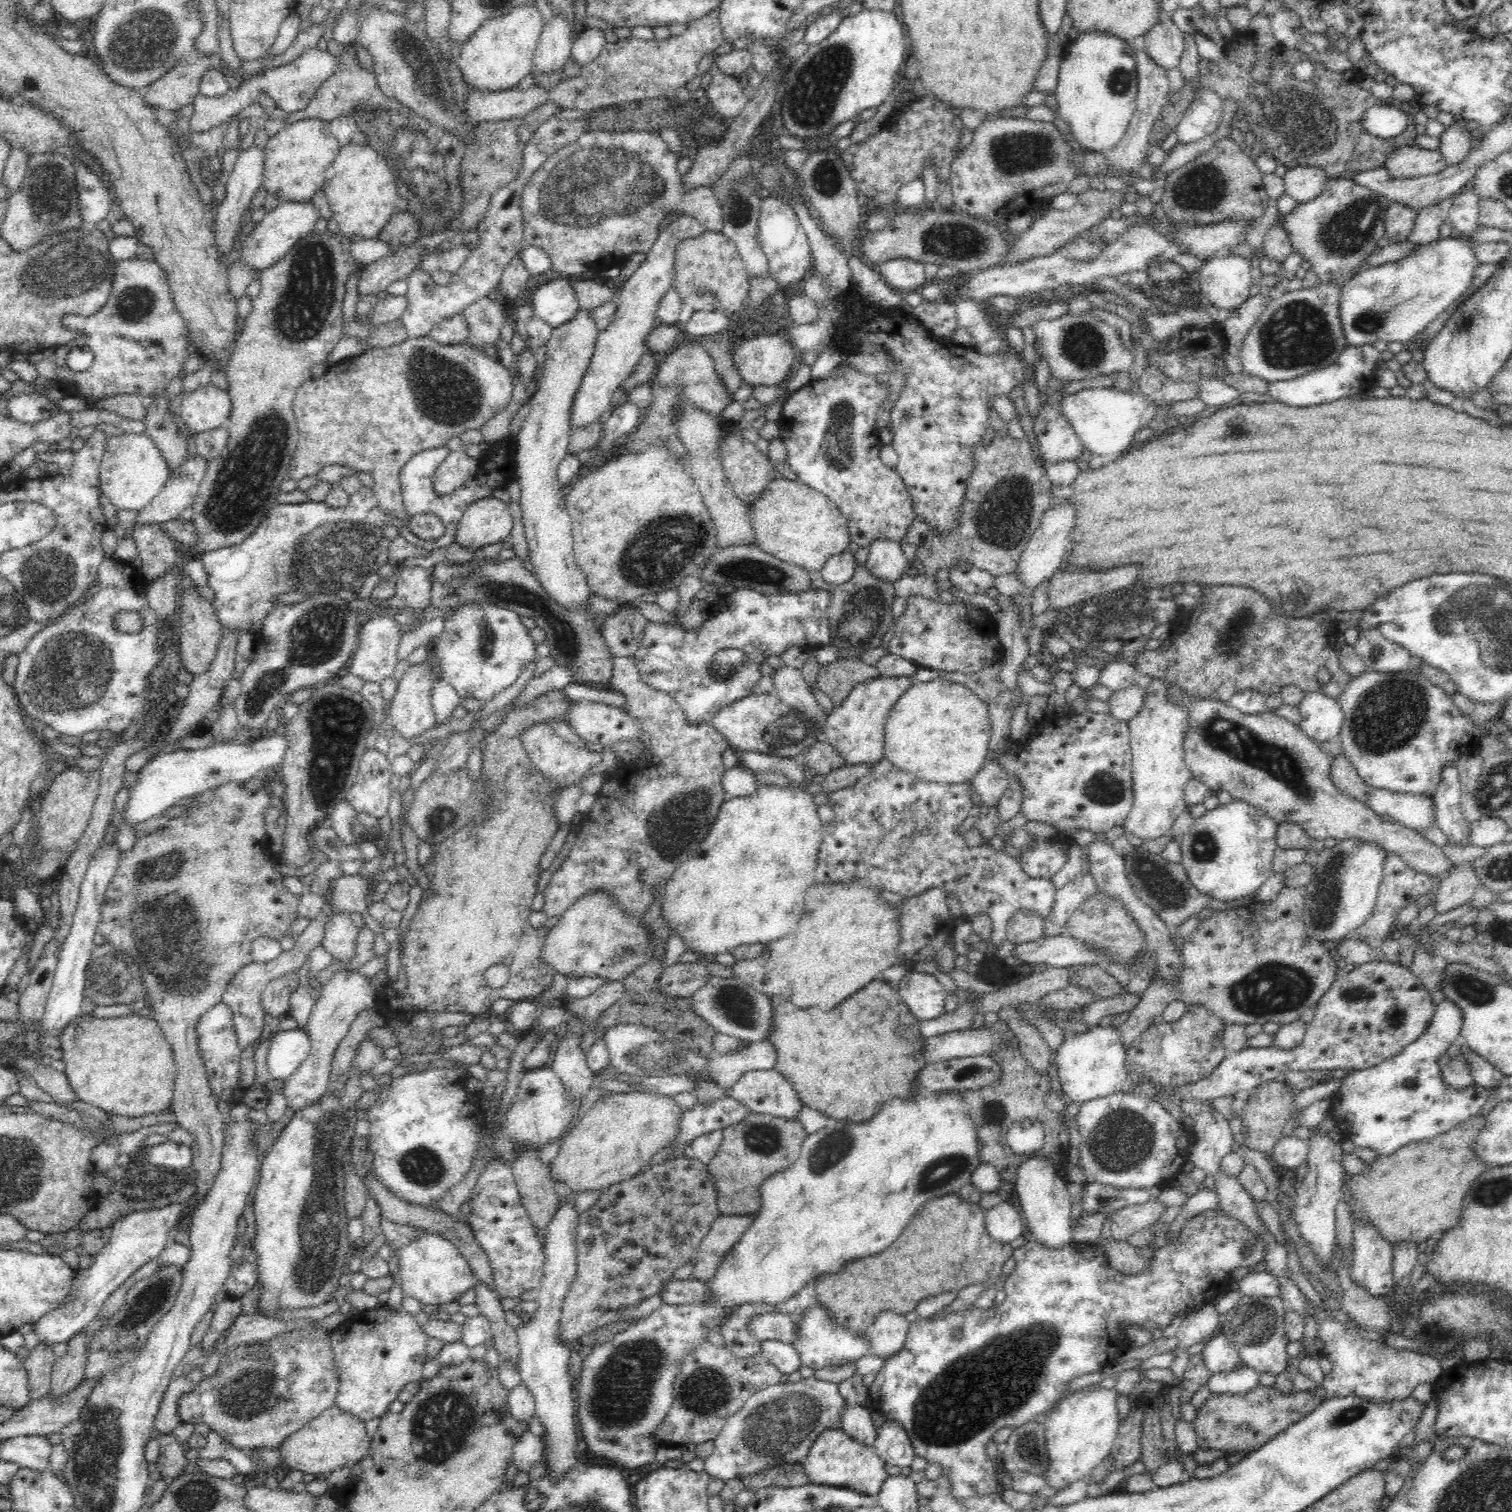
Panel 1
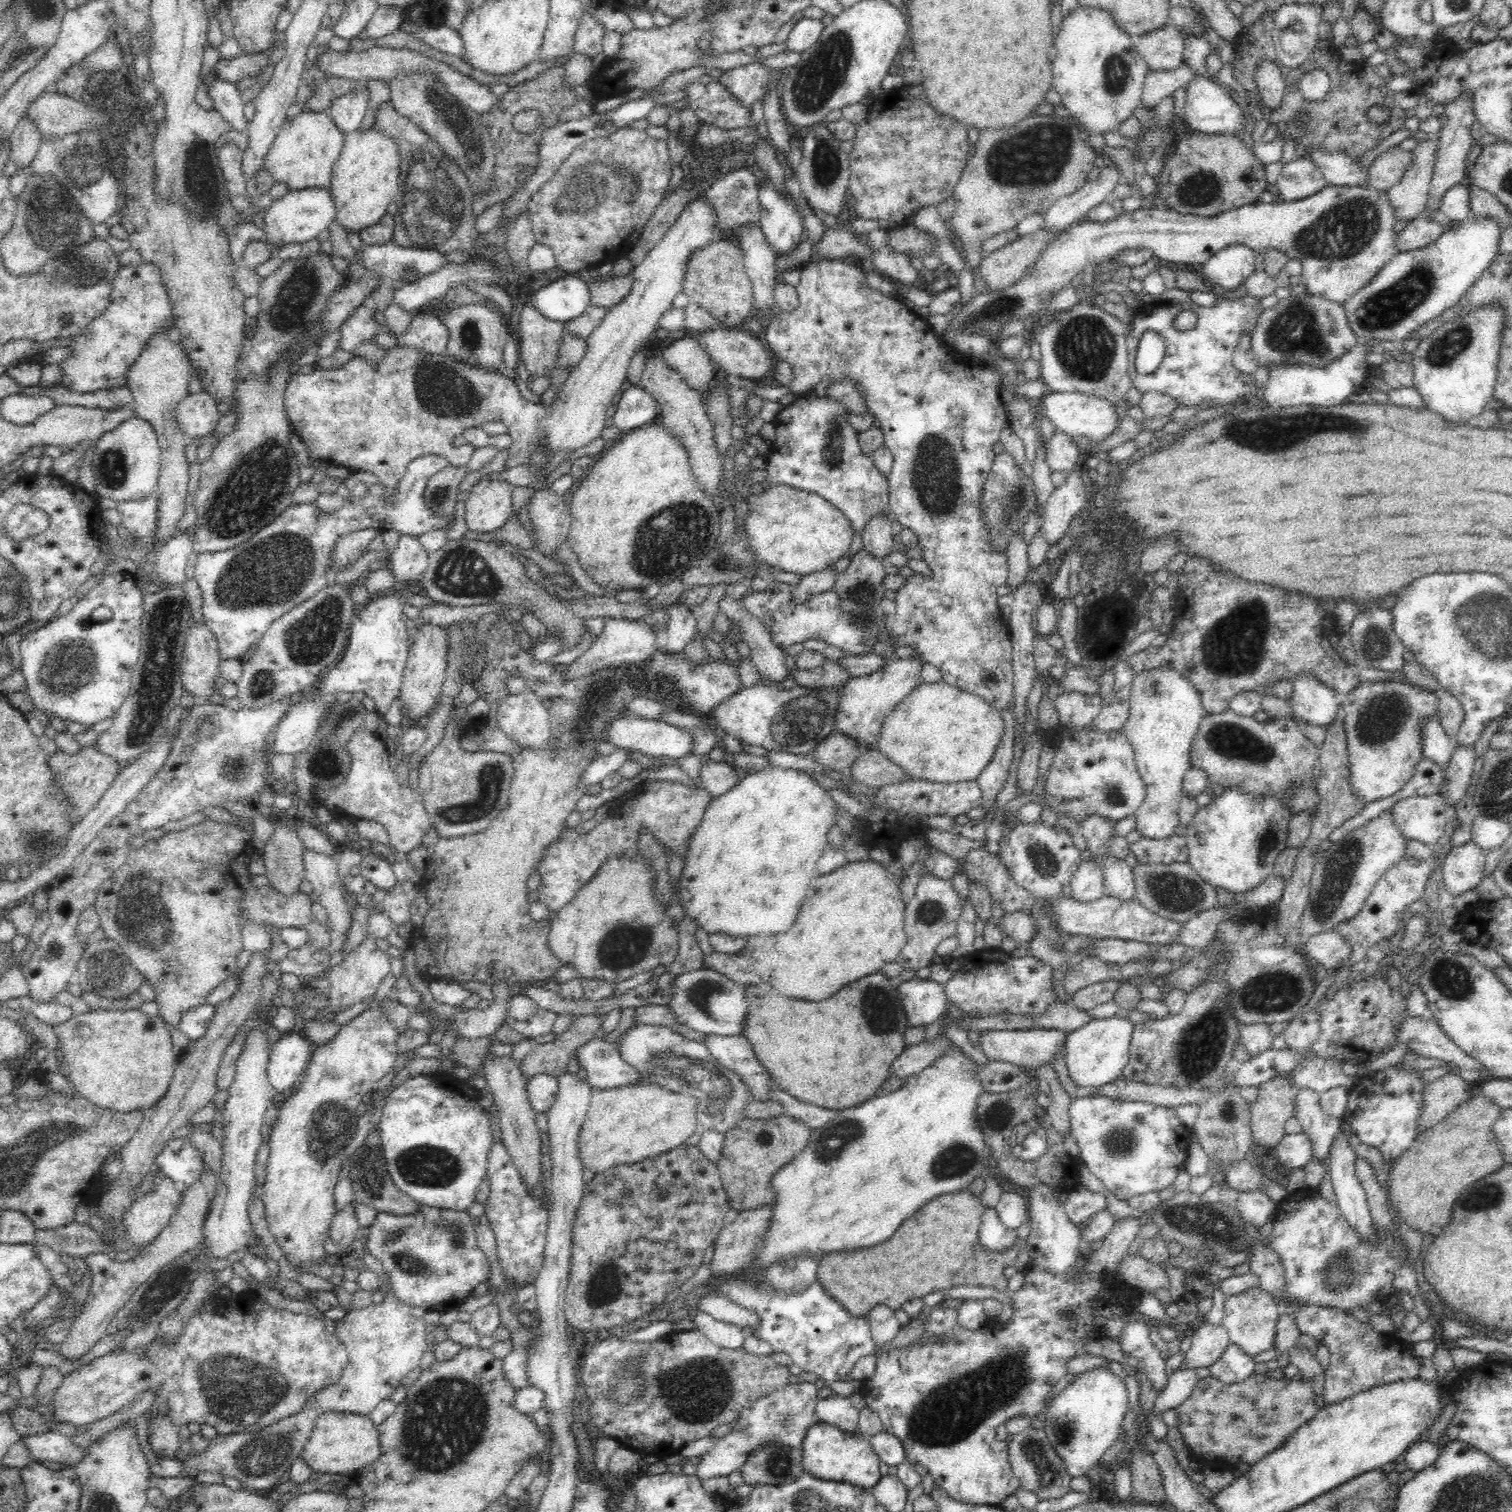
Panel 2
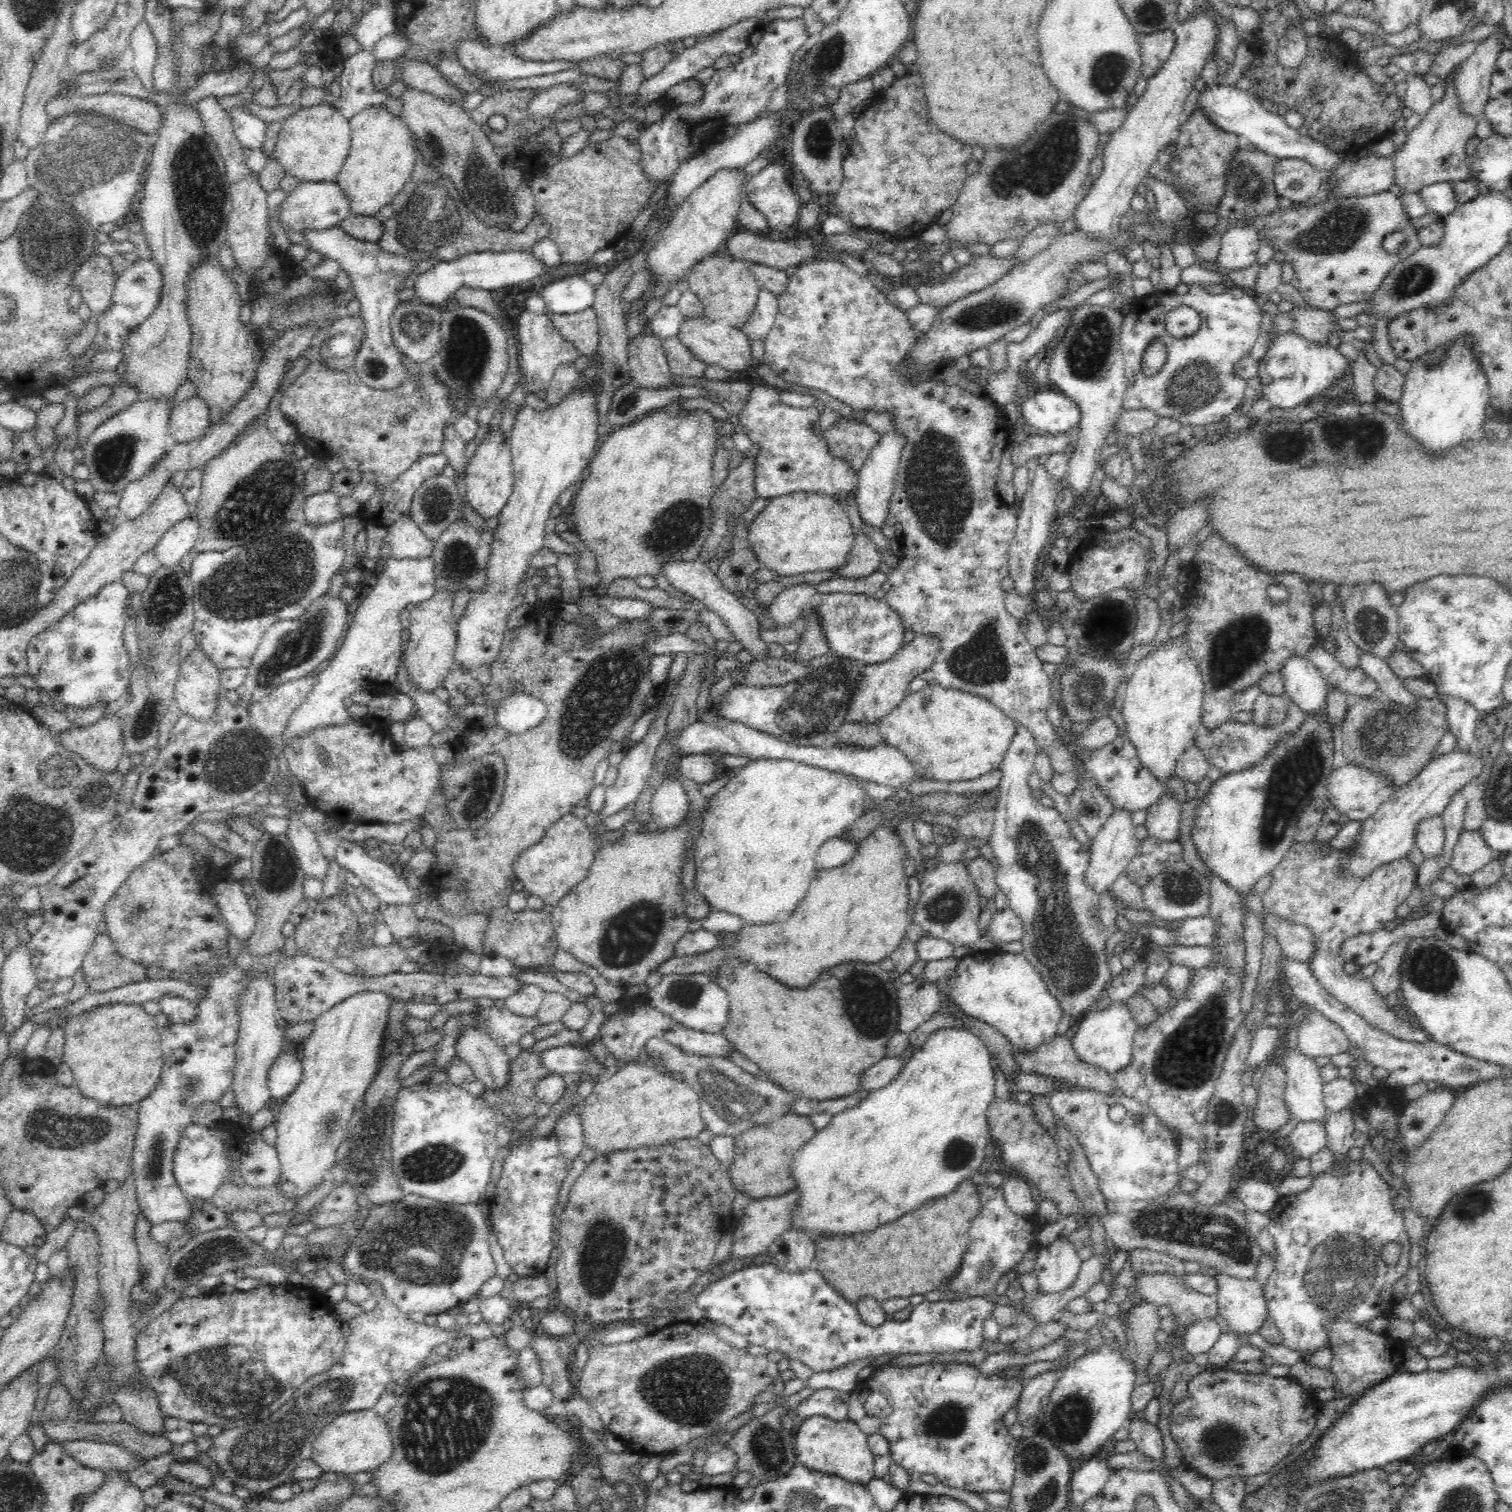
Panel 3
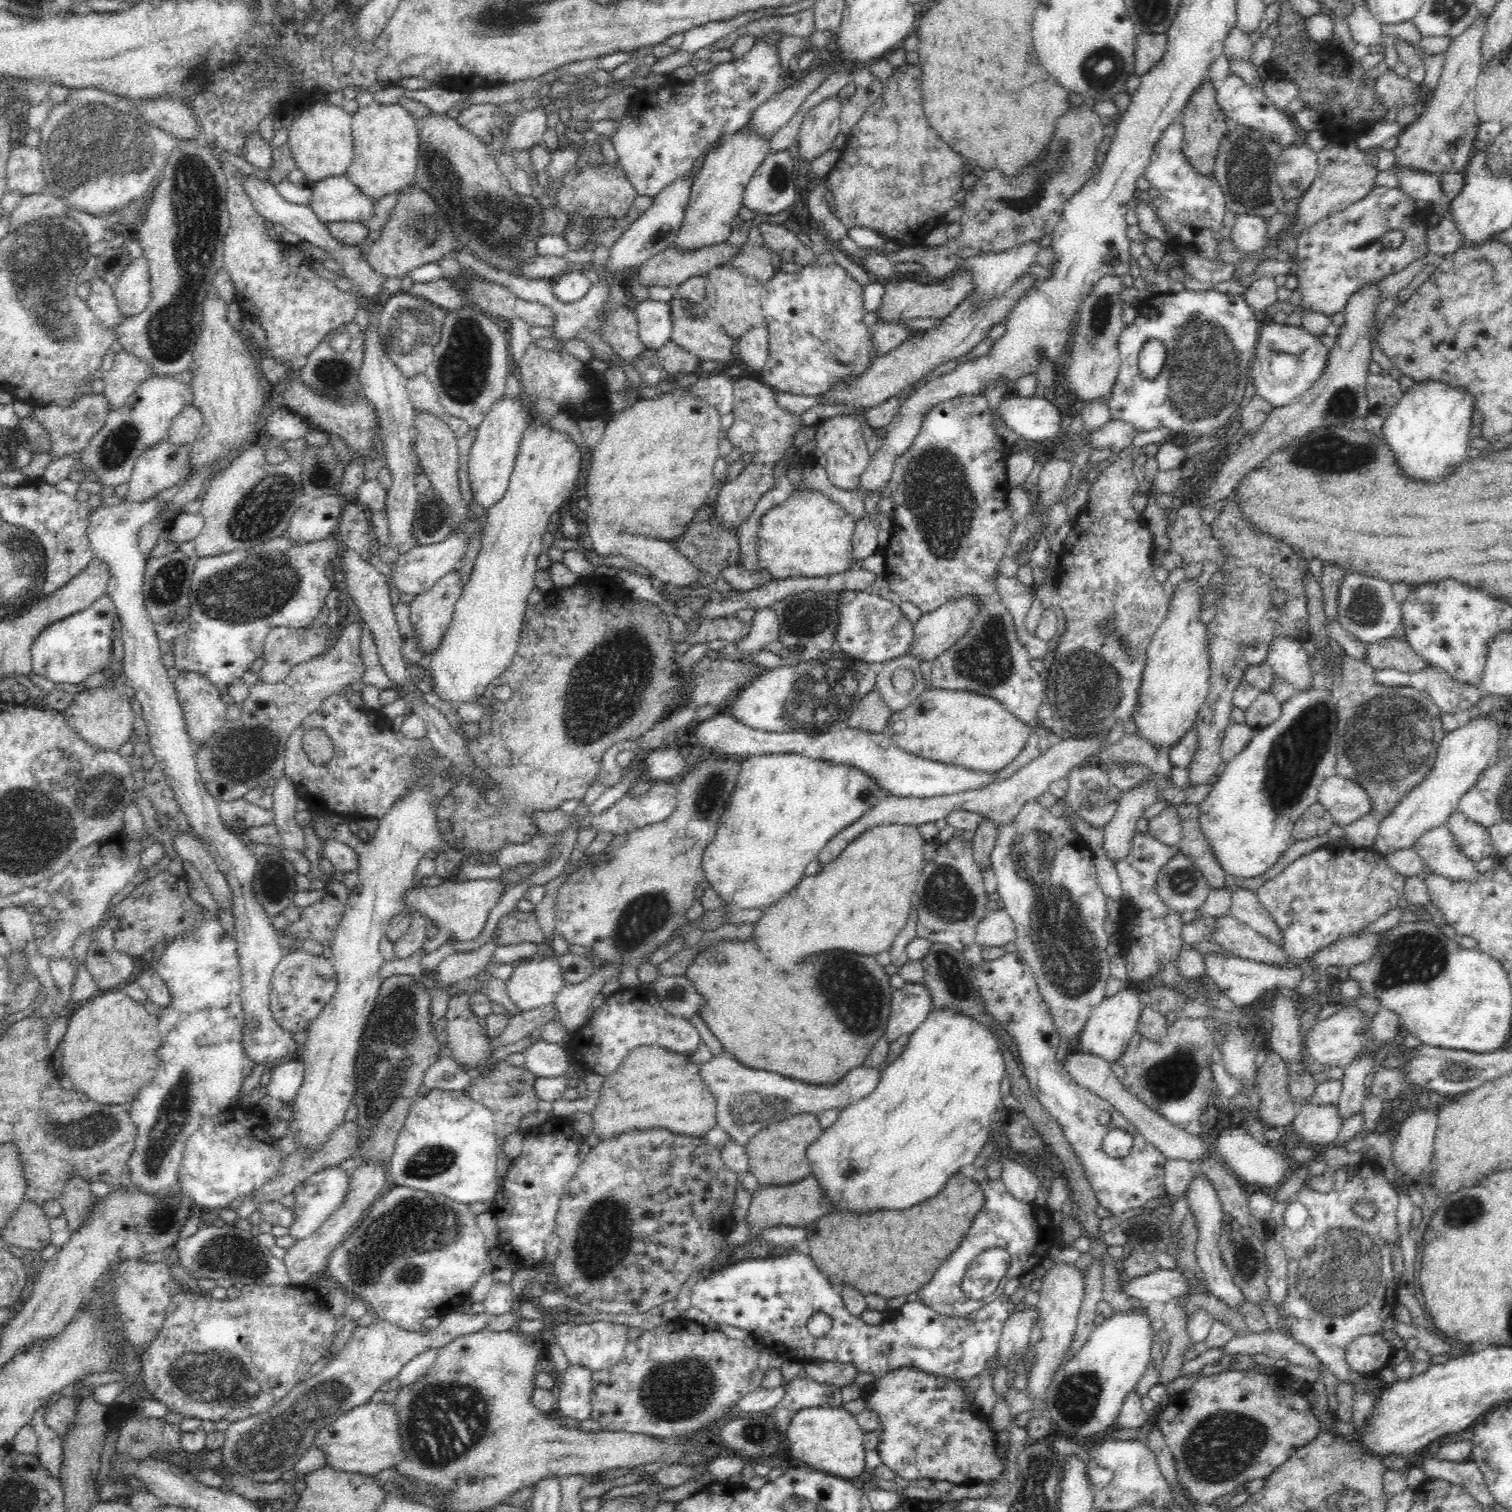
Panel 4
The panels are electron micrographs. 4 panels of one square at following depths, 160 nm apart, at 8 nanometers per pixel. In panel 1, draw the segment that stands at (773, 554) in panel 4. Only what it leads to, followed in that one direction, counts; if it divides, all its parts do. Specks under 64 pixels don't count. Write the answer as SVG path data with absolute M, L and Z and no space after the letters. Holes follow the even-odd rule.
M777 476L771 480L760 496L747 508L748 519L760 550L778 558L782 562L796 565L814 575L818 574L824 563L852 546L847 518L826 495L810 488L800 480L782 479Z

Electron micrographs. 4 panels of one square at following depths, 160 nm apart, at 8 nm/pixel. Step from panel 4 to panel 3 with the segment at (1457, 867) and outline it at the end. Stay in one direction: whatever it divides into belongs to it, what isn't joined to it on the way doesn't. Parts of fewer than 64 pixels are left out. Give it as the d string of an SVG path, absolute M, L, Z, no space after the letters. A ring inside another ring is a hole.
M1434 816L1430 820L1424 820L1418 826L1416 833L1415 847L1426 860L1438 860L1444 854L1444 840L1446 833L1446 825L1441 816Z

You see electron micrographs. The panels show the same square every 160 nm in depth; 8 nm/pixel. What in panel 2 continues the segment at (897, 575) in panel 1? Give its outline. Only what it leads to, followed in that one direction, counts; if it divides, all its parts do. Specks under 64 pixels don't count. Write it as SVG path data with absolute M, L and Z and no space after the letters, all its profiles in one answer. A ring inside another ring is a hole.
M883 512L874 514L868 518L868 522L864 524L861 532L863 549L881 560L892 550L897 550L894 542L892 542L892 521L890 514L883 514Z

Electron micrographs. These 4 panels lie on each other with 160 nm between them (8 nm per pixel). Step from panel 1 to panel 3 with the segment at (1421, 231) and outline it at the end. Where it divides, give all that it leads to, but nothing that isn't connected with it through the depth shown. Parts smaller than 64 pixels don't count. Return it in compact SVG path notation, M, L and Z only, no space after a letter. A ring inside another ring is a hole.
M1502 21L1498 23L1498 28L1496 28L1492 34L1488 34L1486 38L1482 38L1482 40L1478 41L1474 52L1467 58L1453 80L1456 93L1458 93L1458 99L1460 99L1461 108L1470 116L1481 117L1479 113L1489 100L1489 88L1498 53L1504 48L1501 39L1506 35L1505 30L1499 28L1500 25L1502 25Z

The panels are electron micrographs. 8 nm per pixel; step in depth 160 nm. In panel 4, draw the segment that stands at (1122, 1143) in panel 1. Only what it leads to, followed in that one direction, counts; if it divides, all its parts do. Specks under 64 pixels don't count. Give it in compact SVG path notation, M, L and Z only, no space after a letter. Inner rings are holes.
M1006 953L990 962L982 962L978 968L971 969L971 981L975 994L984 1000L985 1008L992 1012L992 1016L1016 1042L1029 1087L1041 1105L1062 1127L1064 1136L1084 1165L1085 1175L1099 1206L1113 1217L1127 1210L1144 1208L1150 1198L1165 1194L1166 1157L1154 1145L1144 1140L1136 1127L1124 1119L1124 1115L1110 1102L1075 1083L1070 1073L1064 1071L1064 1066L1057 1062L1056 1051L1060 1040L1048 1003L1042 999L1031 968L1019 953ZM1101 1112L1110 1112L1108 1124L1098 1122ZM1115 1128L1127 1130L1133 1136L1132 1148L1123 1159L1112 1158L1103 1149L1104 1136Z

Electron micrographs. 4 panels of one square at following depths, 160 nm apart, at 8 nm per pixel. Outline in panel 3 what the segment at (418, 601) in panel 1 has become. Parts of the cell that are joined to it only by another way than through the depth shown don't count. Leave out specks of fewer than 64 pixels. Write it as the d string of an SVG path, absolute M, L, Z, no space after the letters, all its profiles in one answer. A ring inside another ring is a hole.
M402 512L387 527L385 540L387 548L390 548L390 556L398 560L402 560L406 556L412 558L431 556L435 544L422 533L410 512Z

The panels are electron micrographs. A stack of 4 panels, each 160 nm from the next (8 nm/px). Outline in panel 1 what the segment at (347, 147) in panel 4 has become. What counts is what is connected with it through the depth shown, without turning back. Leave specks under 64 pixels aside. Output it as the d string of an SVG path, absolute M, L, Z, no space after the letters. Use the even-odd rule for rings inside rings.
M307 118L288 123L286 127L272 135L265 146L264 172L261 186L270 194L281 199L306 202L325 183L325 172L336 158L341 146L332 134L329 121Z

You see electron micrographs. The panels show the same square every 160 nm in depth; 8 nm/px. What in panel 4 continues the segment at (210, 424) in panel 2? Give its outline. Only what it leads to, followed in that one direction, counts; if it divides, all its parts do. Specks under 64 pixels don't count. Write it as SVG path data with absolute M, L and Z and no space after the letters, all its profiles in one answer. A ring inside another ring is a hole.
M193 405L187 406L171 422L167 441L177 446L189 446L203 426L202 415Z

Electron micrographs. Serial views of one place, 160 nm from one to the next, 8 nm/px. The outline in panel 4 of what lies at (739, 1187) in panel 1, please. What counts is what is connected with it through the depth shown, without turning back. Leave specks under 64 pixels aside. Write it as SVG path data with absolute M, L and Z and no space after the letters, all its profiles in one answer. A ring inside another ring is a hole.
M812 1113L785 1116L758 1131L744 1146L748 1155L748 1171L756 1176L760 1186L792 1184L811 1174L811 1162L806 1158L806 1149L824 1132L818 1117Z

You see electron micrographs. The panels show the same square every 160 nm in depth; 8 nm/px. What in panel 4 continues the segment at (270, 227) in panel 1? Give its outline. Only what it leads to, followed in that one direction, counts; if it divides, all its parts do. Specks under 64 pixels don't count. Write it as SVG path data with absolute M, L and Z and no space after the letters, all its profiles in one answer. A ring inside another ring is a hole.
M346 174L313 183L310 208L324 223L366 223L374 215L378 200L366 196Z

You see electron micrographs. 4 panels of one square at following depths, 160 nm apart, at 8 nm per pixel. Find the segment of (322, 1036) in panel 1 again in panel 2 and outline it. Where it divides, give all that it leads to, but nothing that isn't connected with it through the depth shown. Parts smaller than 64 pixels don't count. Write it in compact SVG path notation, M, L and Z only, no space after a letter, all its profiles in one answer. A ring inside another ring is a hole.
M369 935L349 952L342 962L332 967L329 973L329 1000L324 1004L325 1010L338 1012L348 1006L360 1002L366 996L372 996L378 990L381 980L384 980L391 971L390 956L386 950L381 950L376 944L376 939Z

